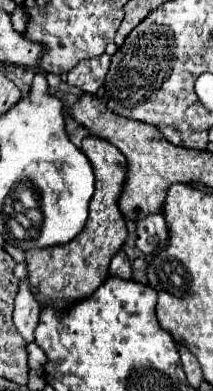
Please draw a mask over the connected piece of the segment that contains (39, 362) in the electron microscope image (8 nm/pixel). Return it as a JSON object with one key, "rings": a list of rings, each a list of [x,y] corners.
{"rings":[[[35,342],[28,344],[26,349],[29,368],[34,370],[43,369],[47,362],[45,352]]]}

